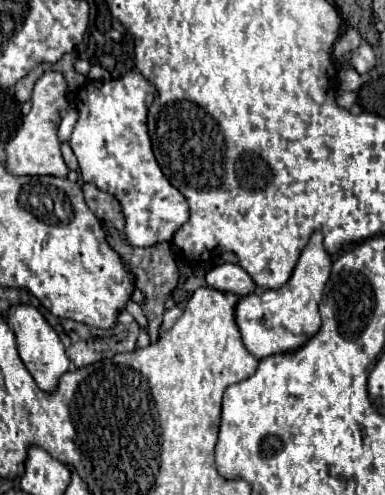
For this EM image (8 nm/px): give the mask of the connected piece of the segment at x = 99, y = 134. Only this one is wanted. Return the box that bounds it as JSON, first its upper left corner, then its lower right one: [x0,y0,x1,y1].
[71,72,189,246]

